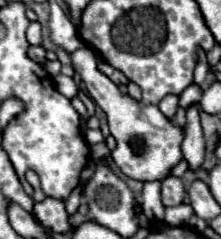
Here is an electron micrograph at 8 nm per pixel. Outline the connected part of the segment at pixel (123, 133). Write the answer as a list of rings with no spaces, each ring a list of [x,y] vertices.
[[[79,48],[71,54],[71,62],[75,72],[87,86],[89,96],[103,108],[109,118],[109,130],[117,140],[117,148],[113,152],[95,152],[97,160],[103,156],[111,156],[113,162],[123,170],[125,176],[135,180],[163,180],[169,176],[171,166],[181,160],[181,140],[183,132],[175,126],[175,122],[167,120],[157,106],[145,106],[145,102],[137,102],[119,92],[119,88],[97,68],[97,60],[89,48]]]

